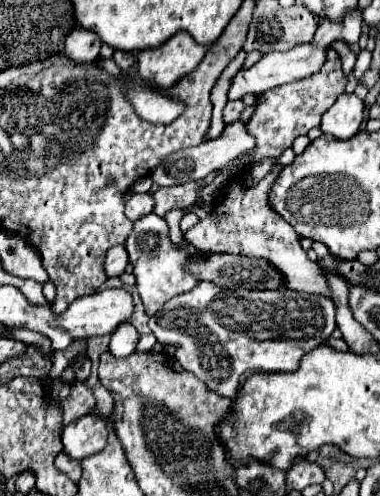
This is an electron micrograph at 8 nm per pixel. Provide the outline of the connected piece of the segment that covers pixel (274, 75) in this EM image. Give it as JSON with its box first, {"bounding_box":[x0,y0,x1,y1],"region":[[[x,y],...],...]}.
{"bounding_box":[227,44,325,100],"region":[[[311,44],[295,46],[289,52],[271,52],[271,54],[265,54],[257,64],[253,64],[247,70],[239,70],[233,76],[229,92],[227,92],[227,98],[229,100],[237,100],[237,98],[243,98],[245,94],[261,94],[261,92],[267,92],[269,88],[295,82],[295,80],[305,78],[305,76],[309,76],[313,72],[319,72],[319,68],[321,68],[323,62],[325,62],[325,50],[313,48]]]}

